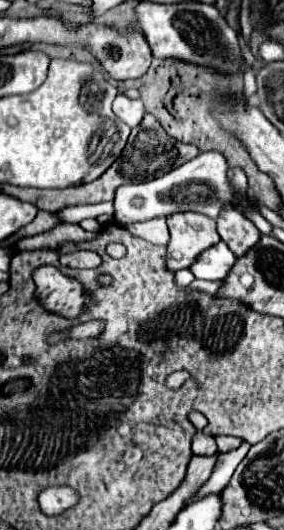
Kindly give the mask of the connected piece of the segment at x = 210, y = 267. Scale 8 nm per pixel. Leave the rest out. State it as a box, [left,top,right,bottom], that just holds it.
[190,243,236,281]

